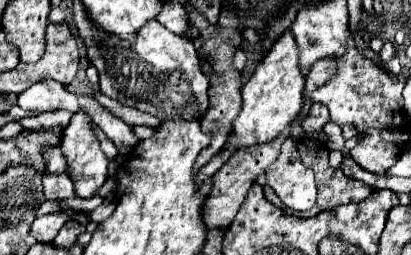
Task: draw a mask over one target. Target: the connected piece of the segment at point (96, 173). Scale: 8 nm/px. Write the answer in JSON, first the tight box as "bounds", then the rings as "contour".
{"bounds":[61,111,109,199],"contour":[[[83,111],[75,113],[69,127],[63,131],[63,141],[61,141],[61,151],[67,159],[67,173],[73,181],[75,195],[81,197],[81,199],[89,199],[89,197],[97,195],[99,187],[107,179],[107,163],[109,163],[107,157],[103,155],[101,147],[99,147],[95,133],[89,129],[89,125],[91,125],[91,119],[89,119],[87,113],[83,113]]]}

